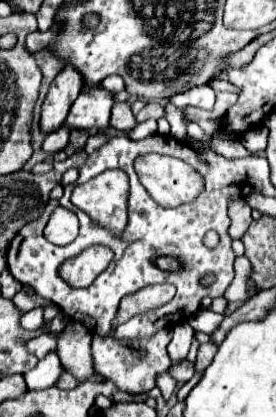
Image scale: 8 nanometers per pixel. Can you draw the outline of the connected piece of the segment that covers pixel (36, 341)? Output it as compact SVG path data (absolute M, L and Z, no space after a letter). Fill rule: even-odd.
M41 334L41 336L37 336L37 338L27 340L27 350L29 350L31 354L35 354L37 358L45 358L45 354L55 348L55 342L57 342L57 340L55 340L53 336Z

